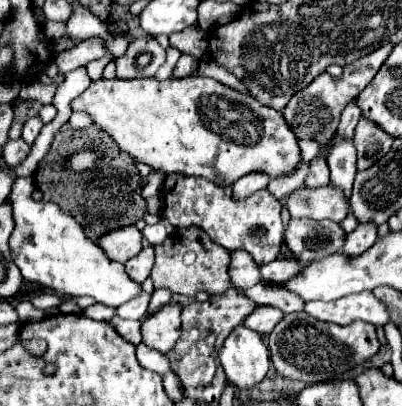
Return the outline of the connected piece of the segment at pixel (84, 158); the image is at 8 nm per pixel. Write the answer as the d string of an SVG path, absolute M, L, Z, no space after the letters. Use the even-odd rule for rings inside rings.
M86 148L86 150L76 152L76 154L68 160L68 166L70 166L70 170L74 170L74 172L82 172L82 170L86 170L86 168L96 166L98 160L100 160L100 156L98 156L94 150Z

